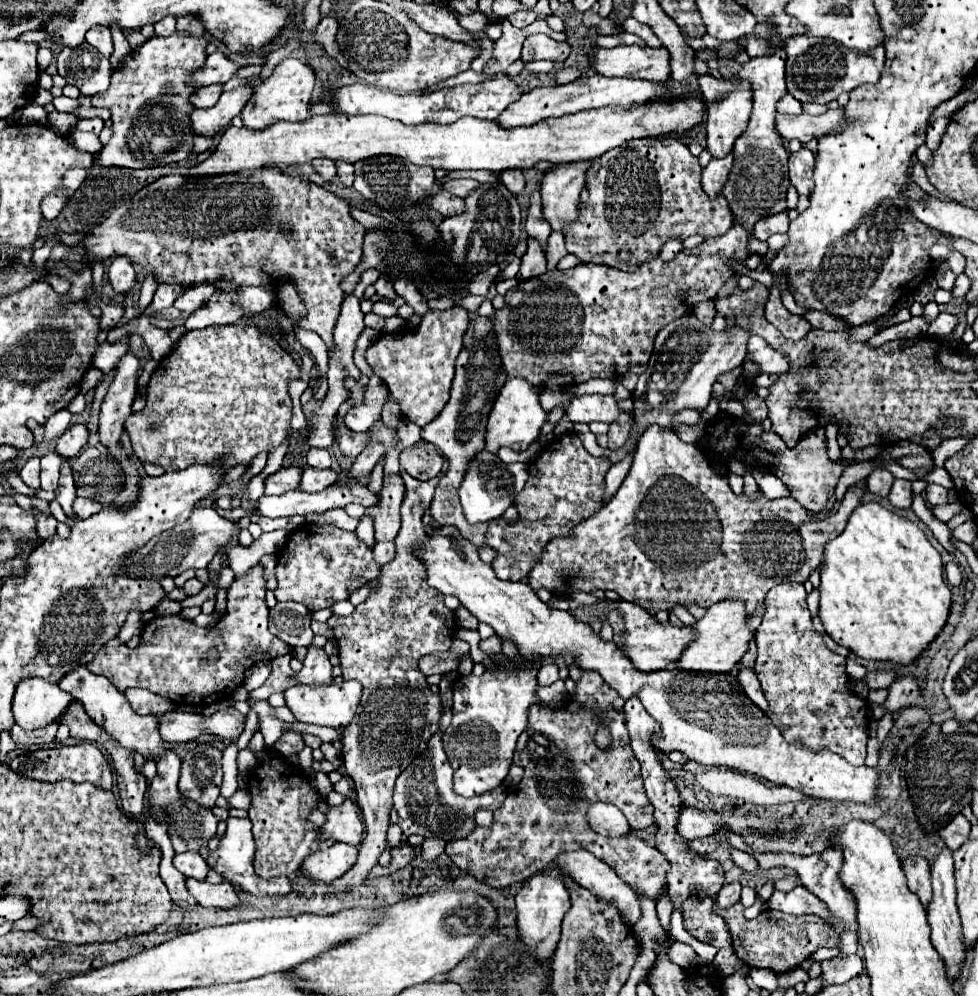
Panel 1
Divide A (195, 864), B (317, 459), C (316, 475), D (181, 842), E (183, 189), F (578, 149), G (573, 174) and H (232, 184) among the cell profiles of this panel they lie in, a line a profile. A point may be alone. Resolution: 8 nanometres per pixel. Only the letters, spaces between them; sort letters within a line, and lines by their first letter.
A
B
C
D
E H
F
G

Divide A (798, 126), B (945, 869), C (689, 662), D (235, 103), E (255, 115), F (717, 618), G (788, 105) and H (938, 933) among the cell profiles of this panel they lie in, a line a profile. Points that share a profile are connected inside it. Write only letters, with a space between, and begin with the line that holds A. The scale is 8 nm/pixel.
A
B H
C F
D
E
G

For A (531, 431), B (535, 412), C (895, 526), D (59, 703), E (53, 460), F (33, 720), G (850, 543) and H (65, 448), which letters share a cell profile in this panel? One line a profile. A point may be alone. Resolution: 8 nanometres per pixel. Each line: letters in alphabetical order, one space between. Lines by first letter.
A B
C G
D F
E
H

